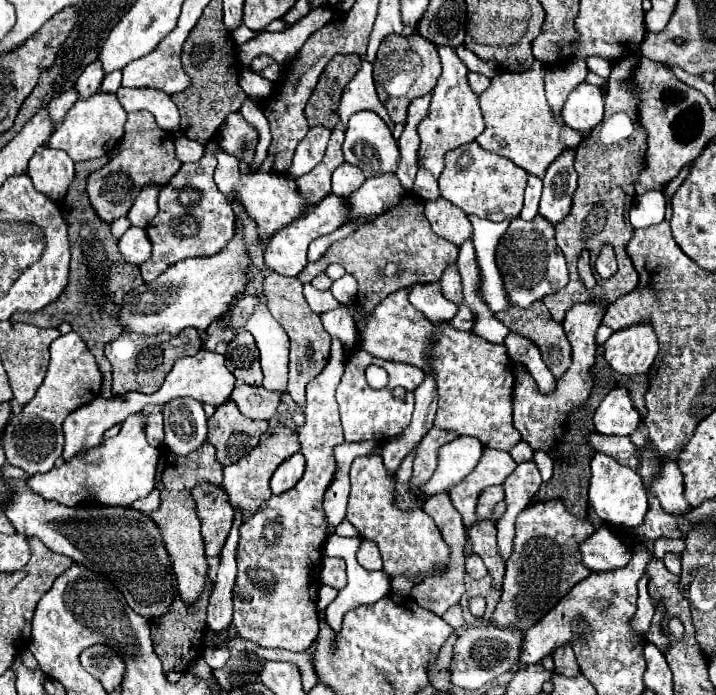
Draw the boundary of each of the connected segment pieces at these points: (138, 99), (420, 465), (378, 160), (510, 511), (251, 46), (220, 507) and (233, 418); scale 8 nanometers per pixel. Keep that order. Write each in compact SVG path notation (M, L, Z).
M119 88L119 102L127 112L135 110L149 110L159 128L175 130L179 126L179 112L173 104L171 96L161 90L139 90L139 88Z
M431 428L431 432L427 432L427 436L421 440L415 460L413 460L413 478L411 478L411 488L419 496L421 504L423 504L423 494L419 492L419 484L433 476L433 472L437 468L439 448L457 436L456 432L443 432L441 428Z
M359 112L349 118L347 130L345 130L345 142L341 150L345 160L353 166L359 166L367 178L381 176L383 172L395 172L399 164L397 142L393 140L393 134L387 128L387 124L379 116L375 116L375 112Z
M533 460L517 464L513 474L505 480L505 504L507 512L503 514L503 534L509 534L509 552L511 552L511 542L515 534L515 518L517 514L531 502L535 492L541 486L541 474L537 470L537 464Z
M315 8L307 16L303 16L297 24L289 26L283 32L263 32L255 40L249 40L249 44L239 46L239 60L241 64L249 66L255 56L267 54L281 66L289 64L305 40L317 32L321 26L325 26L333 18L333 12L329 8Z
M199 484L193 488L197 514L201 520L201 536L207 556L219 556L225 538L233 526L233 508L221 486Z
M225 402L209 418L207 440L217 448L215 458L221 466L229 466L239 458L247 456L259 442L261 434L267 432L267 422L245 418L235 404Z

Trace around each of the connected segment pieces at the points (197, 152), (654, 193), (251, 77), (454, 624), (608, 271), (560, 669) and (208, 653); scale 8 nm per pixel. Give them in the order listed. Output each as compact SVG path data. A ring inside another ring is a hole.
M179 136L175 140L175 150L177 150L177 156L179 160L185 164L185 162L196 162L200 160L205 151L205 144L195 144L193 140L187 140L187 136Z
M649 190L635 198L631 206L631 224L633 228L645 228L659 224L665 218L665 194L663 190Z
M247 68L241 70L239 84L241 84L241 88L245 90L247 96L251 96L251 98L259 98L259 100L269 98L271 92L275 90L275 84L273 84L271 80L265 80L265 78L261 78L259 74L249 72Z
M451 606L443 616L441 616L453 630L461 630L465 626L465 618L463 618L463 610L461 606Z
M605 244L601 248L601 252L599 252L595 262L595 269L603 279L608 279L616 273L617 263L611 244Z
M571 646L557 648L553 658L555 658L555 672L557 674L561 674L561 676L577 676L579 674L579 666L577 666Z
M211 648L211 650L205 650L203 658L205 658L205 662L207 662L211 668L221 668L221 666L227 662L229 652L223 650L223 648L217 648L217 650Z

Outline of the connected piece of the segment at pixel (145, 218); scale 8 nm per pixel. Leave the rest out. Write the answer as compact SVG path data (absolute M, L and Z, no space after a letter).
M147 184L139 196L135 198L131 210L129 210L129 220L131 226L139 226L139 228L147 228L147 224L151 222L151 218L157 216L159 206L157 206L157 196L159 196L161 186L159 184Z

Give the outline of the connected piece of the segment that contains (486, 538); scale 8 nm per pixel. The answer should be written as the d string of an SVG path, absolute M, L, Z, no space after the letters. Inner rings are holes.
M477 522L473 528L469 528L469 540L473 546L473 552L481 556L485 562L489 576L491 576L491 586L495 590L501 590L503 584L503 574L505 574L505 564L499 554L497 546L497 528L493 522Z

